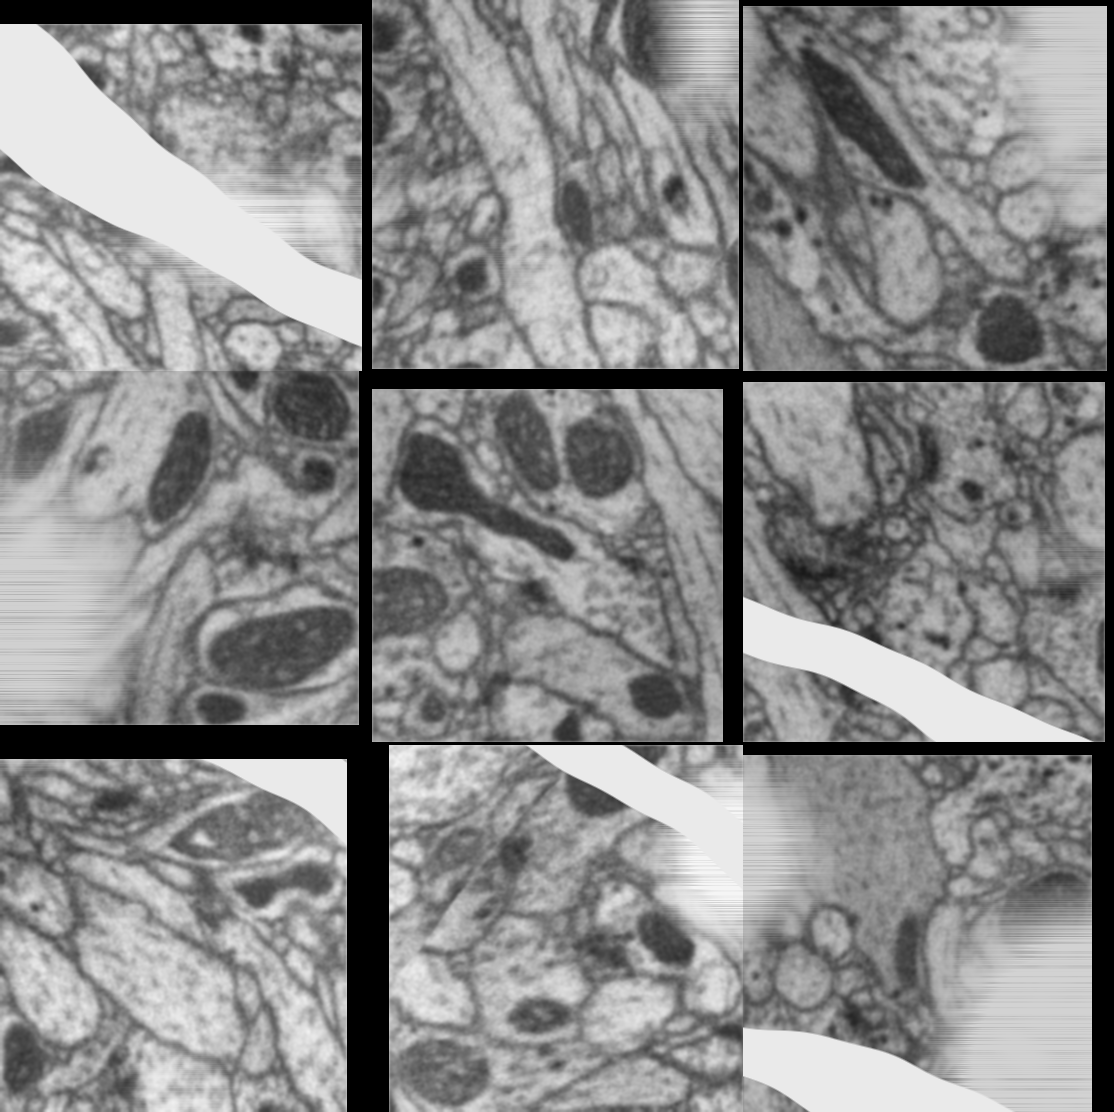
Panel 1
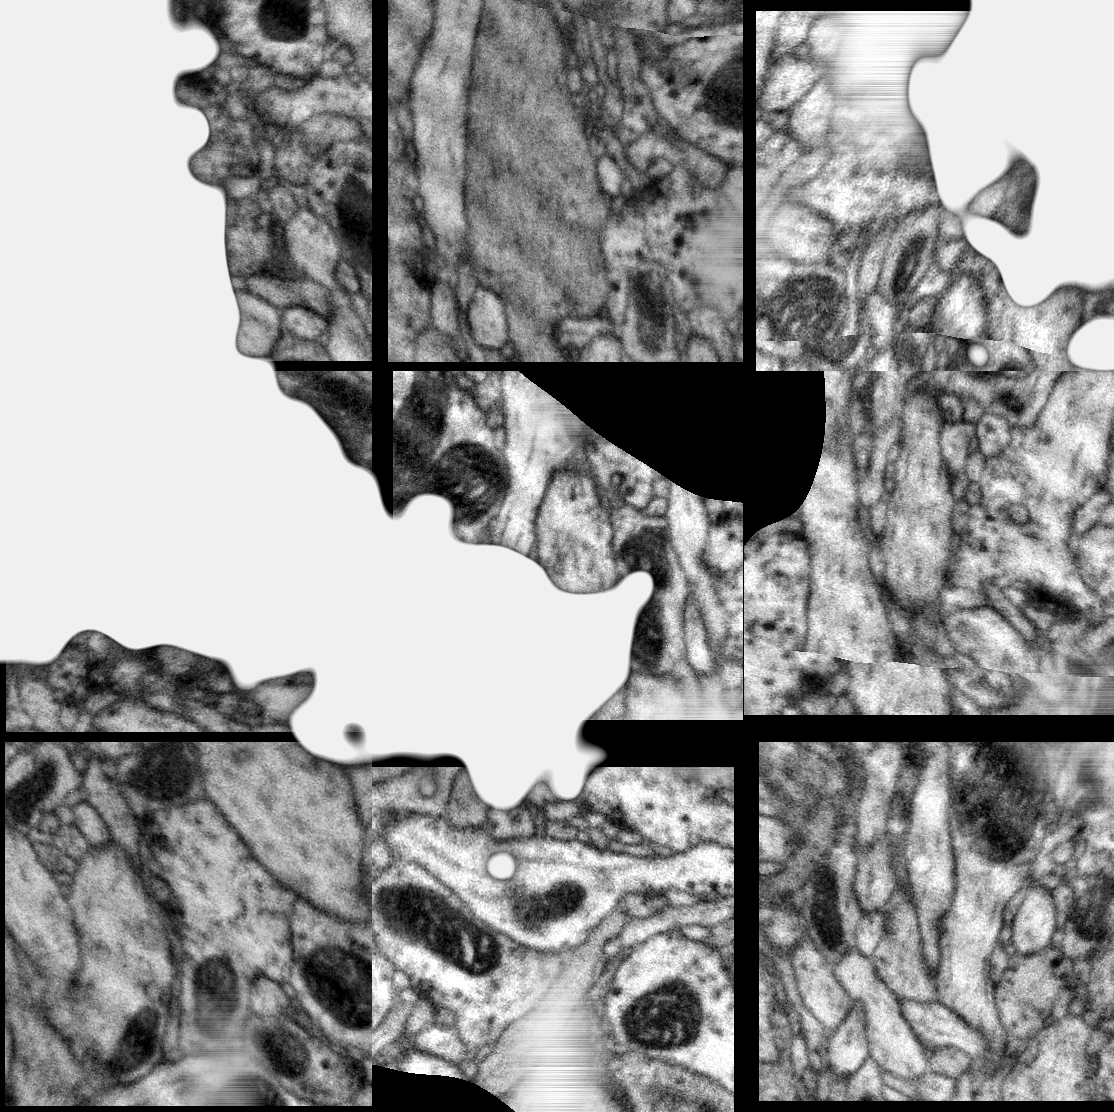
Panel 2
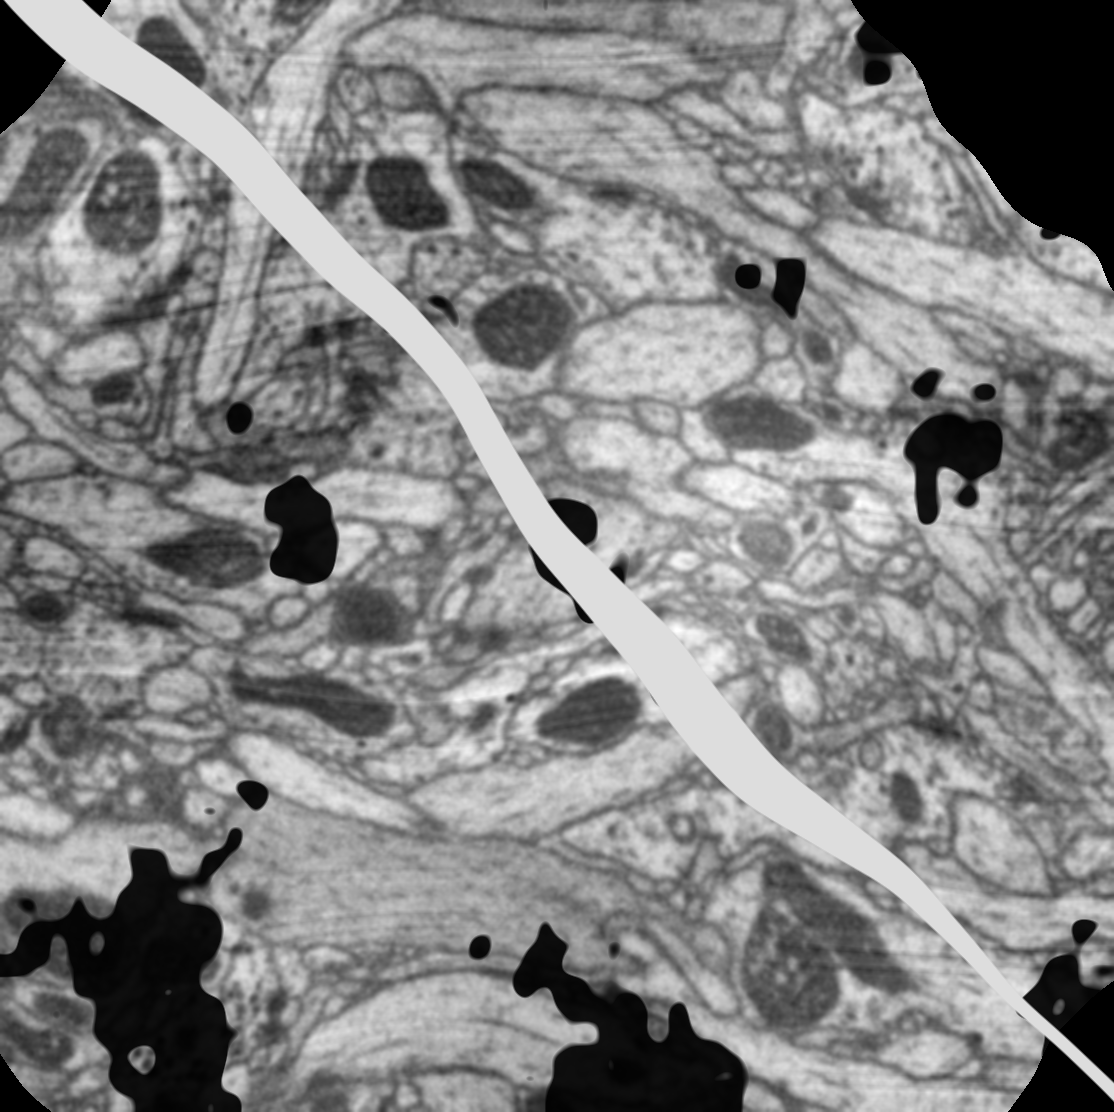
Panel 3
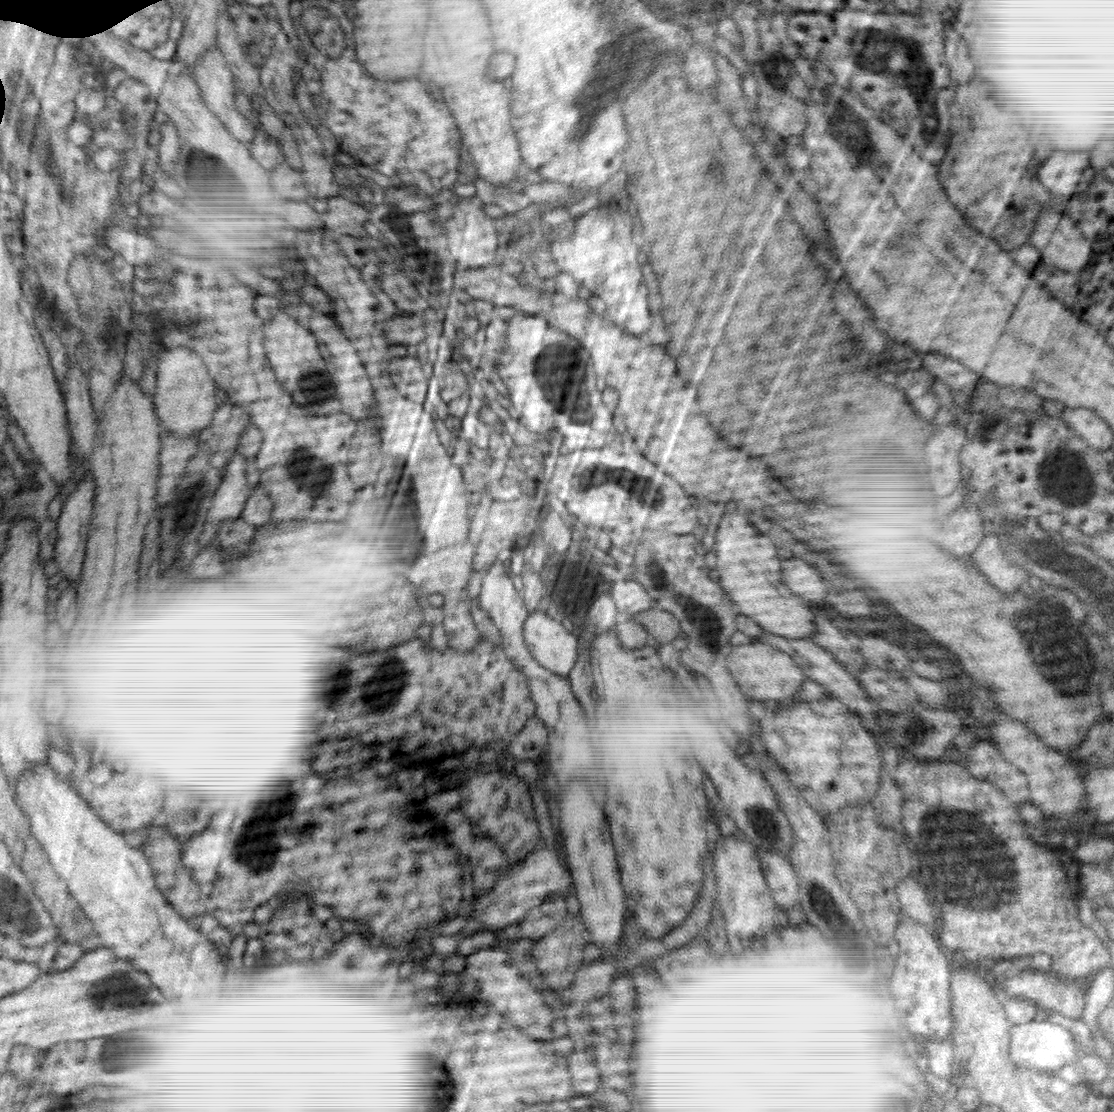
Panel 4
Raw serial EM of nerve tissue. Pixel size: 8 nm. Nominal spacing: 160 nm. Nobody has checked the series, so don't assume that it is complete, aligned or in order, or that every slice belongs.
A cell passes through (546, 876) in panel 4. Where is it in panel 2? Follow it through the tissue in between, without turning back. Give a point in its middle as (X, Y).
(550, 896)

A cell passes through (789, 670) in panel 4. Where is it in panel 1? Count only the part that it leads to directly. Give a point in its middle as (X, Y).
(807, 980)

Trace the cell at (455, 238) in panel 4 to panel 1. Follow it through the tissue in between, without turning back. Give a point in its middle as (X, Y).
(460, 641)

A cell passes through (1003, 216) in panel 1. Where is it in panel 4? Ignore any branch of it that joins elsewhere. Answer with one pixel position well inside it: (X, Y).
(1068, 174)

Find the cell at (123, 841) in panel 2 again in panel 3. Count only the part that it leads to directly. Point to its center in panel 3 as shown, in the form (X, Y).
(780, 206)

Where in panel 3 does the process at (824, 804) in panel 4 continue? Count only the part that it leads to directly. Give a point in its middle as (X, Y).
(97, 654)

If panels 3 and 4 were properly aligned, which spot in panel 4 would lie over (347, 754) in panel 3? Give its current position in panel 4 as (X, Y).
(685, 526)

